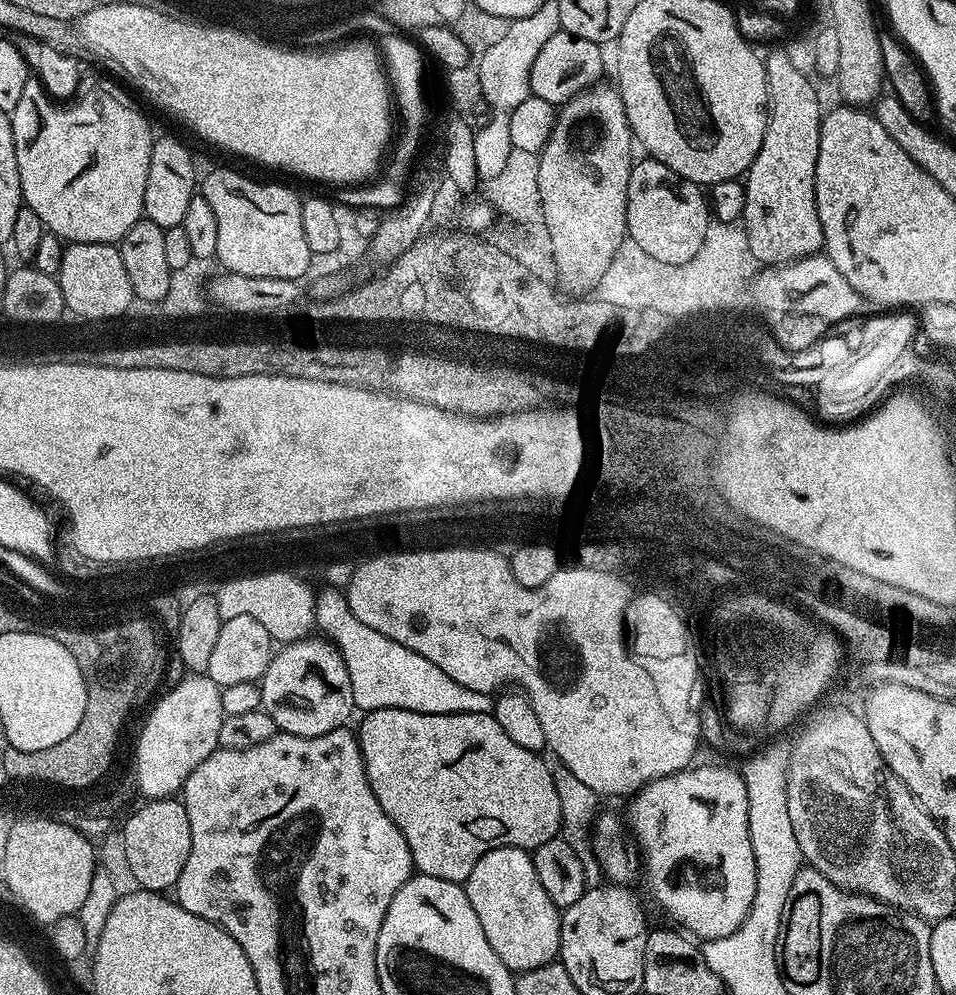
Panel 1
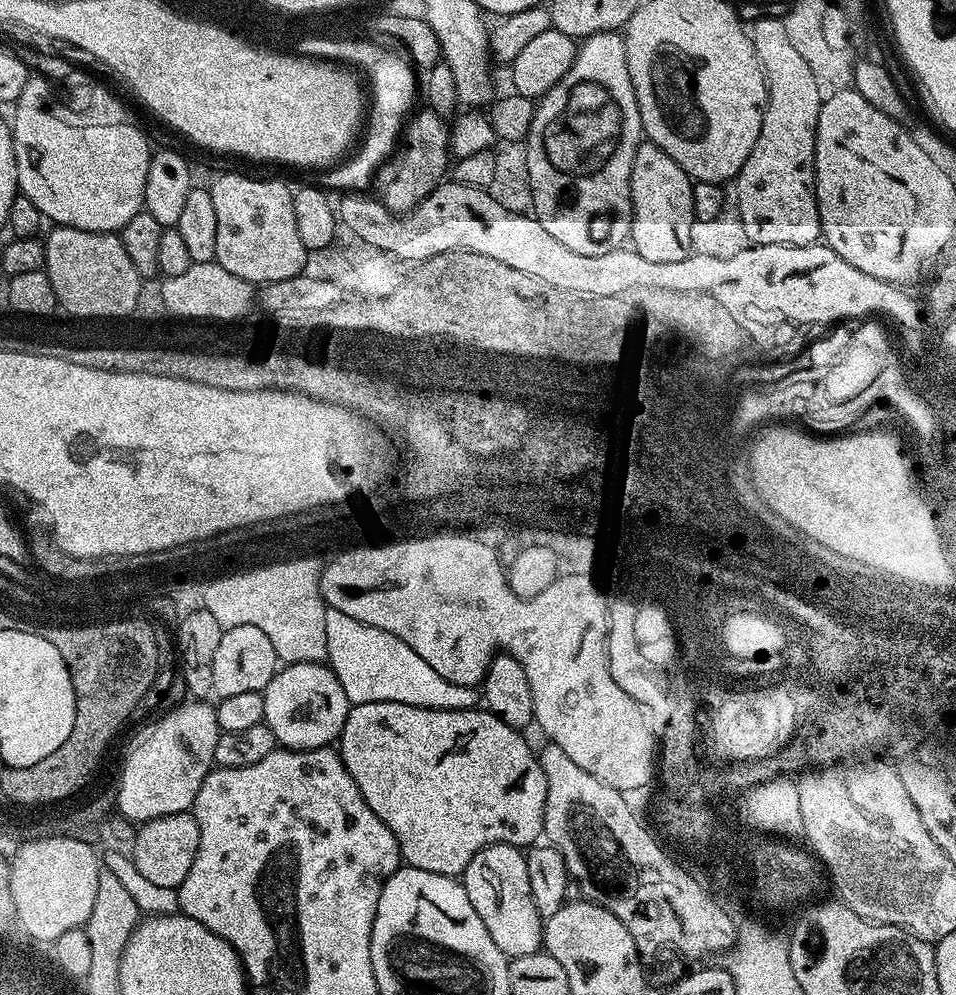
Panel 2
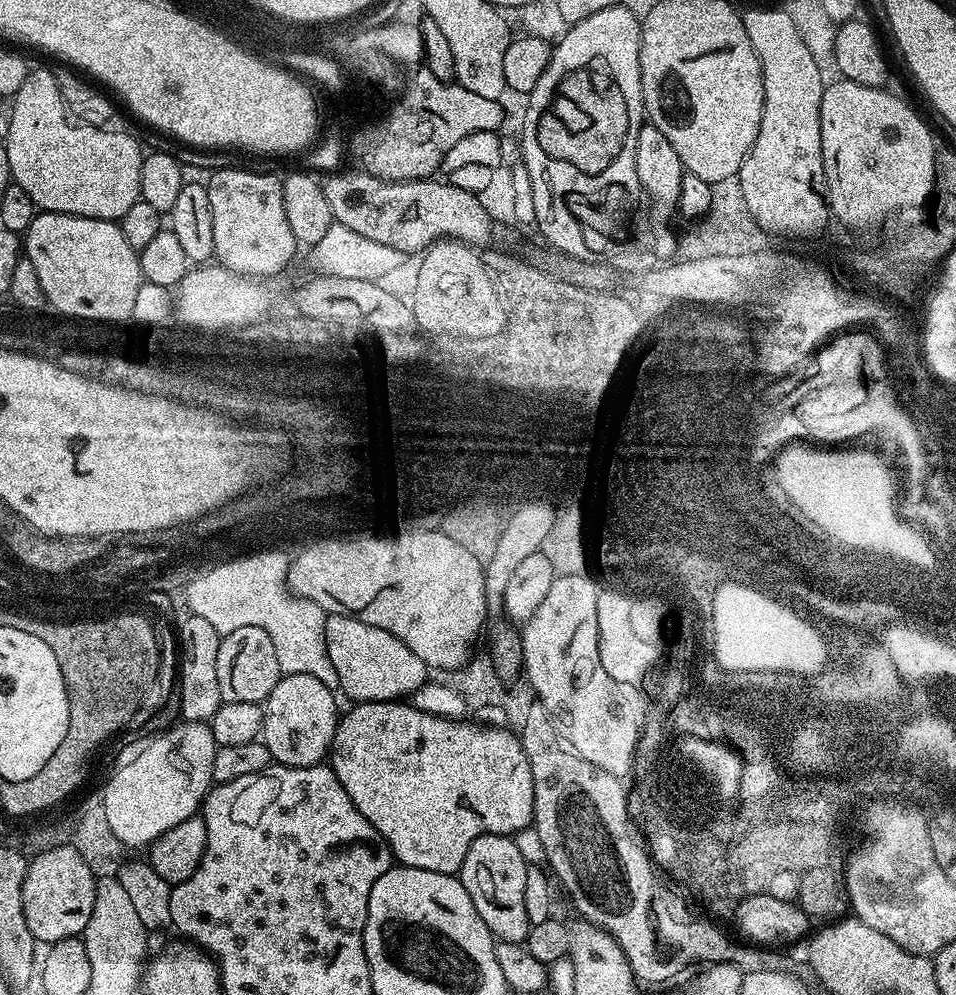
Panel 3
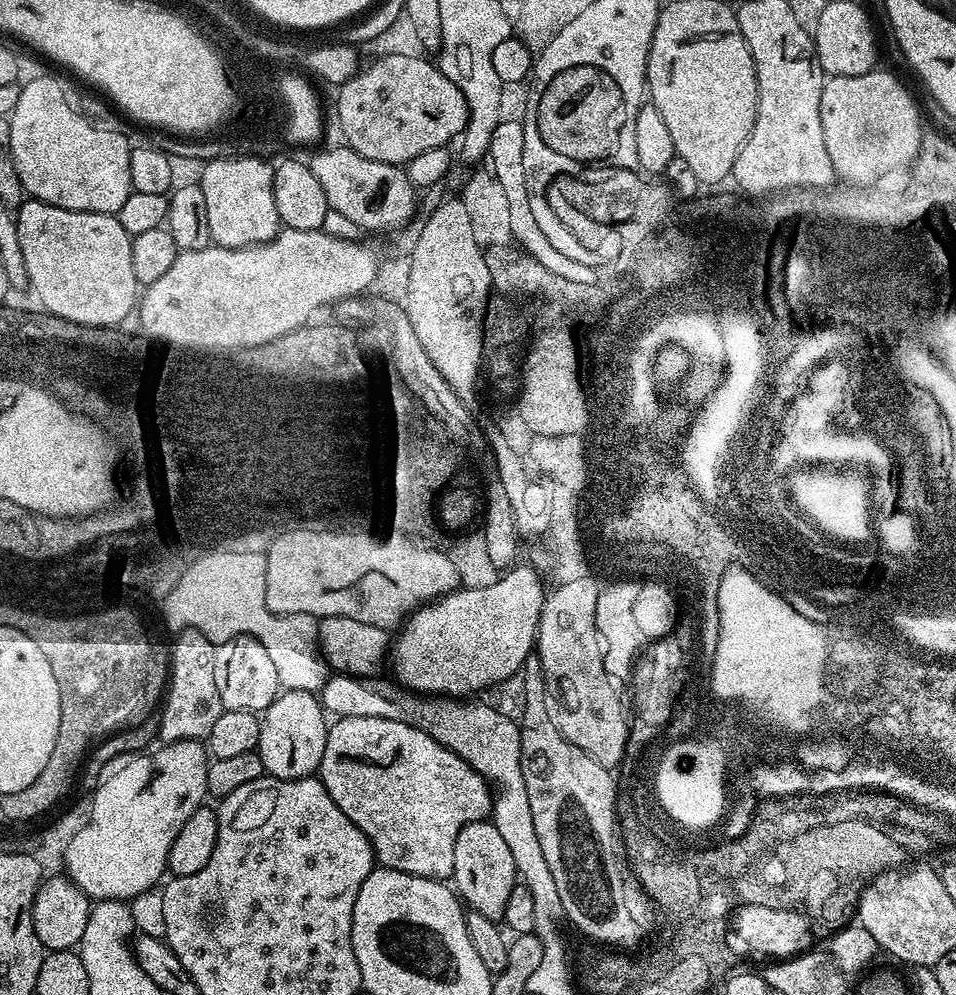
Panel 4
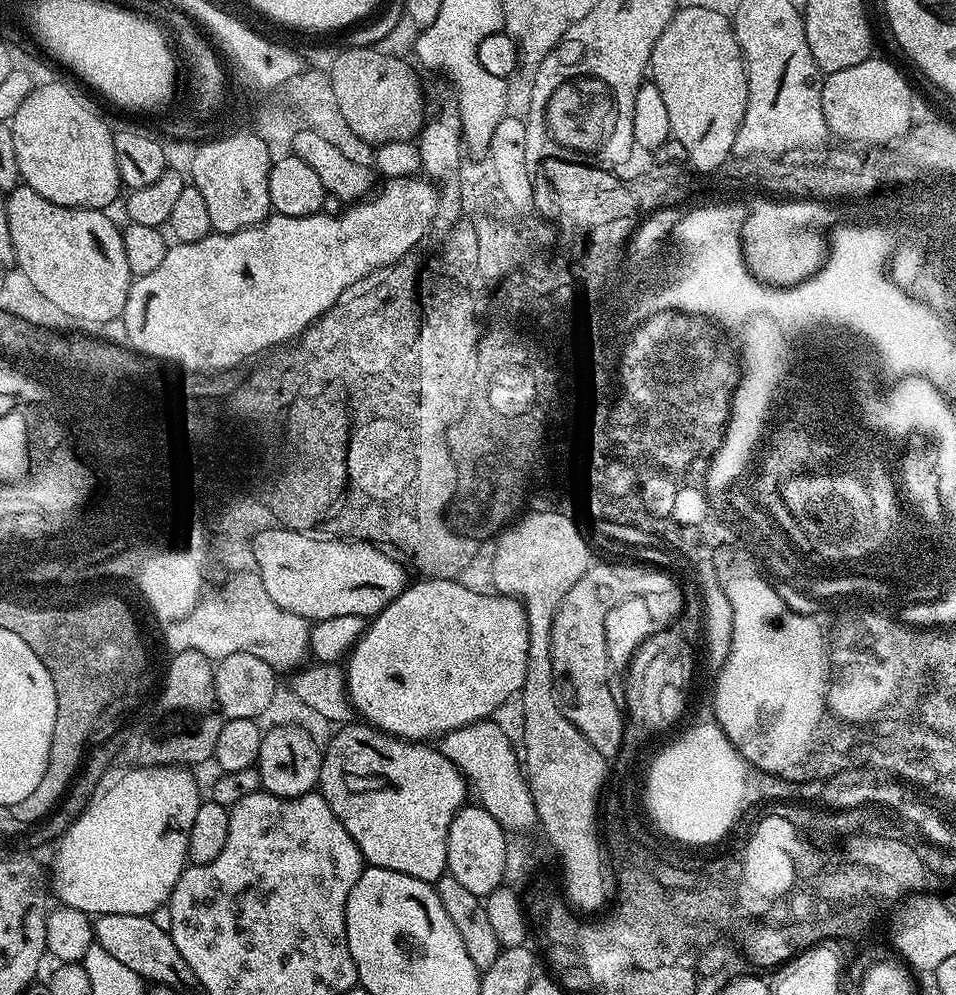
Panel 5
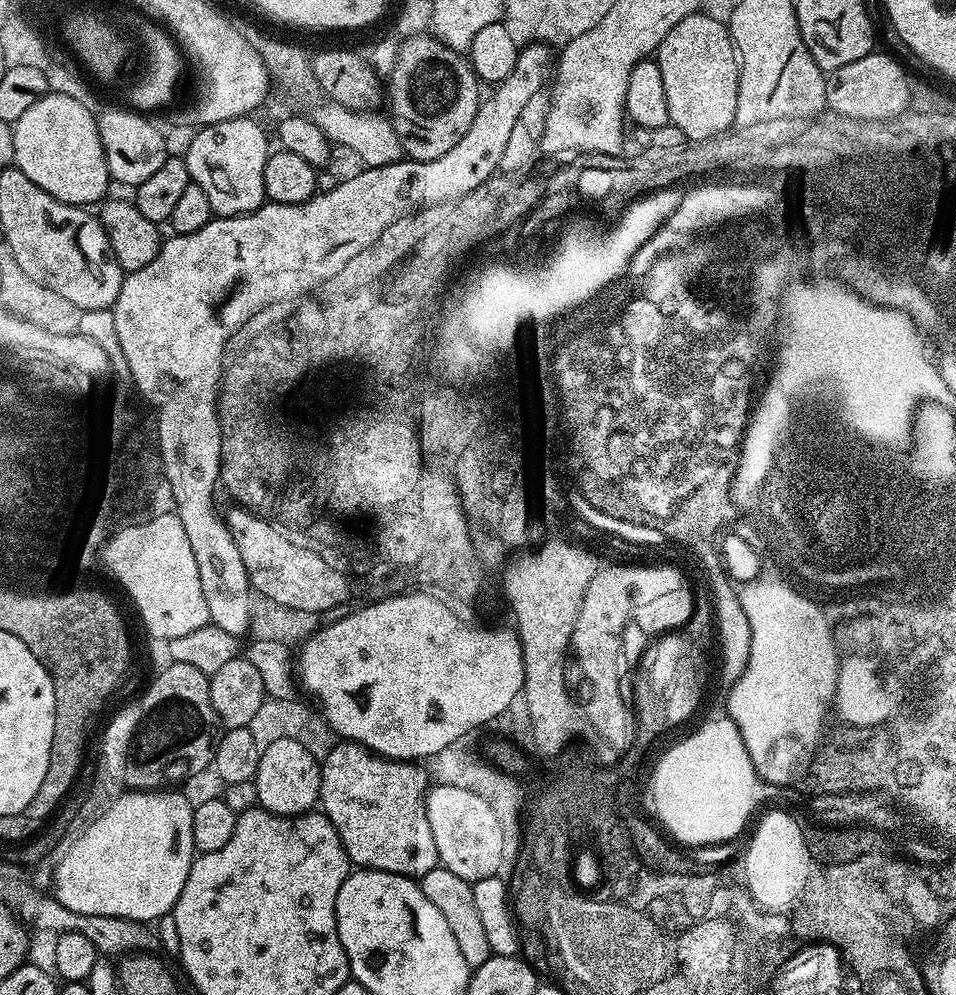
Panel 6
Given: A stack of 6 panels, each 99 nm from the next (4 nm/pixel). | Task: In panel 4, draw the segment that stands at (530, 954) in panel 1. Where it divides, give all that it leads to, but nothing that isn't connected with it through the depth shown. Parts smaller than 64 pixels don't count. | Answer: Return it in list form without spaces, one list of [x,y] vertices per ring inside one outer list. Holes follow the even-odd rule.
[[[470,822],[460,831],[458,842],[454,842],[454,870],[451,879],[456,880],[455,891],[471,911],[495,921],[503,917],[506,902],[510,902],[510,890],[517,887],[518,875],[513,855],[492,822]]]

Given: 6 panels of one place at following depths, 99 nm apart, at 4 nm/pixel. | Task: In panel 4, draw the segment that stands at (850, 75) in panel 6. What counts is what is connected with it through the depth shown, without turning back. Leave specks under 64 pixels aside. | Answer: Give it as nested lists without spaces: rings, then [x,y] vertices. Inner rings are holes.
[[[873,70],[853,76],[828,76],[822,86],[822,139],[826,142],[826,154],[834,166],[837,177],[845,185],[864,185],[874,182],[884,172],[907,169],[919,154],[922,129],[922,112],[918,100],[908,93],[908,88],[896,76]]]

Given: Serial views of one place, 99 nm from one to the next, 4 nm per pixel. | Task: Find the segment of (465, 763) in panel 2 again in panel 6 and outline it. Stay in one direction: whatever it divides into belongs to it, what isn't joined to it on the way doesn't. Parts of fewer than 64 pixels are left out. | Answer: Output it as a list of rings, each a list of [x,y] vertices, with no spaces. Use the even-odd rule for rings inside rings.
[[[336,742],[333,743],[332,749],[328,755],[326,755],[324,762],[320,764],[320,799],[318,804],[324,815],[328,817],[328,820],[334,826],[334,830],[338,830],[338,838],[346,850],[348,859],[357,869],[363,870],[365,868],[373,868],[379,872],[389,872],[390,874],[398,874],[399,876],[421,878],[426,875],[428,871],[434,870],[438,867],[436,850],[432,846],[432,831],[430,830],[430,822],[428,821],[426,810],[424,809],[426,793],[429,787],[429,776],[419,763],[409,762],[406,760],[387,760],[385,756],[379,756],[376,752],[369,750],[369,748],[363,748],[361,744]]]

